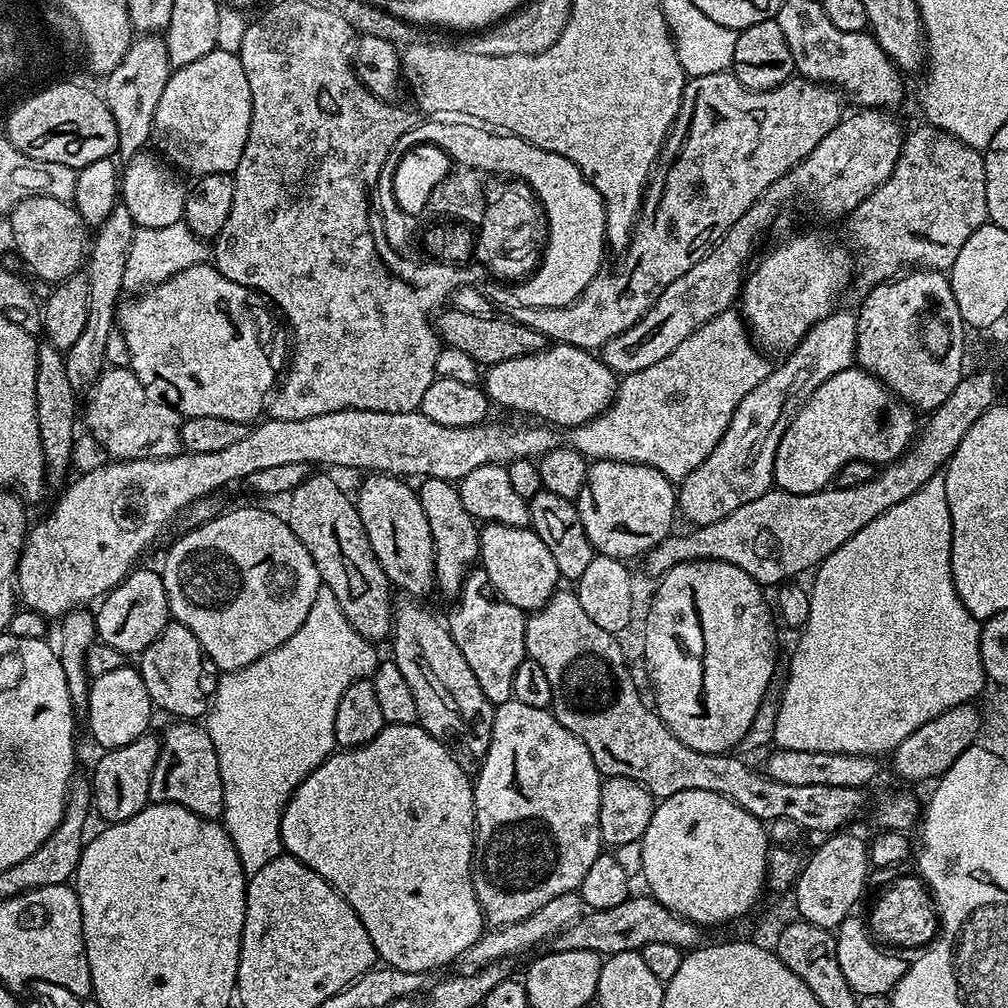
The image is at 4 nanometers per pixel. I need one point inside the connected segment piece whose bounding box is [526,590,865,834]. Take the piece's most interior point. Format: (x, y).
(594, 695)

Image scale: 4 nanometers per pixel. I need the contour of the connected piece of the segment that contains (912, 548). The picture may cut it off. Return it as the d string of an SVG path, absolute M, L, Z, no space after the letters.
M936 475L930 478L930 482L926 482L914 494L910 494L910 498L902 498L902 502L898 502L894 506L890 506L890 510L886 510L882 514L878 514L878 518L874 518L874 522L866 522L866 526L862 526L862 530L858 530L858 534L854 534L854 538L850 538L846 542L842 542L842 546L838 546L838 550L834 550L828 557L822 561L815 569L812 584L810 583L810 614L806 618L803 628L799 629L798 636L800 641L796 644L796 653L792 656L792 665L788 668L788 676L784 680L784 693L780 699L780 709L778 710L778 722L774 726L774 742L781 749L790 750L818 750L820 753L842 753L842 754L858 754L859 756L883 757L882 754L891 754L896 751L896 747L902 742L902 738L910 738L910 734L914 734L914 730L918 730L918 726L926 726L926 722L930 722L930 718L938 718L938 714L942 714L946 710L950 710L959 704L969 703L973 699L975 692L980 692L986 685L986 677L984 667L982 666L982 658L980 657L980 630L981 621L976 620L970 614L970 610L966 610L966 606L962 606L960 595L956 593L956 587L952 581L952 571L950 570L950 546L952 545L952 523L950 522L950 510L946 506L946 482L943 475Z

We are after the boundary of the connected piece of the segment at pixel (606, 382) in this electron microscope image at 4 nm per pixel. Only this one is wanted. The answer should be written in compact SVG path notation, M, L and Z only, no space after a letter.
M553 343L541 352L491 365L483 373L482 387L493 405L501 404L512 412L529 412L540 419L537 421L571 430L601 416L612 405L618 376L589 349Z

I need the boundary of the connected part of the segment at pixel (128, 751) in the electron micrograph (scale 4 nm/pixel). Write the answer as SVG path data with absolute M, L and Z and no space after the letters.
M151 731L143 732L126 746L109 748L97 762L96 769L90 775L90 787L95 815L100 815L104 822L120 824L126 818L141 812L150 802L148 791L162 743L159 735L152 735Z

